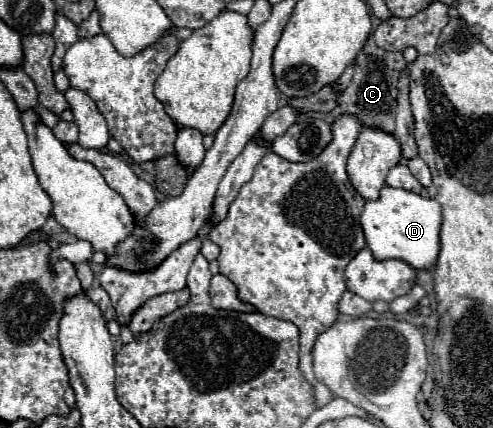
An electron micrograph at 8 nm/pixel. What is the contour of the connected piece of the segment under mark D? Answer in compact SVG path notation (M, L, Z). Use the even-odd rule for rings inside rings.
M385 185L379 199L367 201L361 213L361 227L367 247L375 259L403 259L415 269L431 269L439 255L441 207L435 199Z

